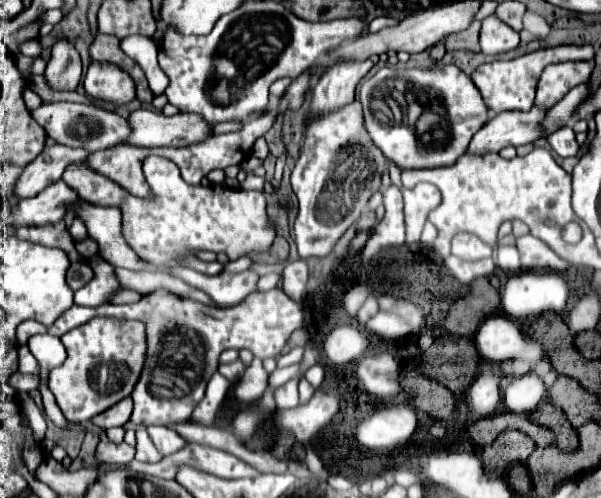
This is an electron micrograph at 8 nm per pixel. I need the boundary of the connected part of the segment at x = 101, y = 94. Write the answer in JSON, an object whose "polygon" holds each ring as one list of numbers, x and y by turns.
{"polygon":[[91,63,85,75,83,87,87,95,95,101,105,101,115,107,127,105,135,99,133,79,119,67,111,63]]}

